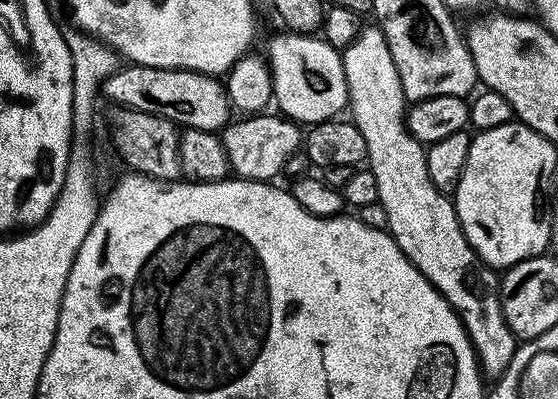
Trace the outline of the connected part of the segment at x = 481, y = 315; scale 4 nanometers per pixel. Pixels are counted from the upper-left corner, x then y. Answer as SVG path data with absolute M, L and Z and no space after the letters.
M379 25L361 26L357 30L354 41L343 48L344 72L348 86L348 107L358 133L366 140L367 170L374 173L374 181L378 181L378 197L382 209L386 209L388 234L399 245L402 253L425 275L459 315L466 333L470 337L476 360L480 362L481 372L488 377L498 377L510 365L514 357L518 340L516 334L506 325L506 317L500 304L500 279L493 268L487 267L478 257L478 253L466 241L466 233L462 233L462 225L456 216L456 204L447 195L443 195L430 181L430 172L426 169L426 147L408 132L406 122L406 100L402 81L398 77L398 69L394 65L394 57L390 57L390 45L386 45L386 37Z

